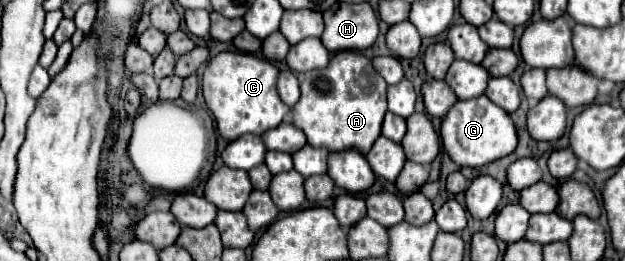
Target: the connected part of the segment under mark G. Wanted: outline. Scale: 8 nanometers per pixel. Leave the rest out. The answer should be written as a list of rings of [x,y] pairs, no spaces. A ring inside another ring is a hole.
[[[488,96],[458,100],[452,106],[452,110],[448,110],[448,114],[444,116],[440,136],[442,136],[442,146],[450,154],[450,158],[458,166],[472,166],[472,168],[480,168],[484,164],[508,156],[510,152],[514,152],[518,144],[512,118],[500,106],[492,104]]]

